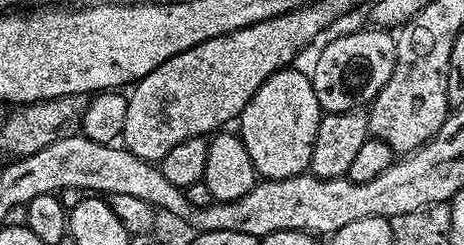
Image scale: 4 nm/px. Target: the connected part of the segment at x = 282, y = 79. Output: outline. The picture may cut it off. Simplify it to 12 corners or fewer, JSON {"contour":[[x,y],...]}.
{"contour":[[308,72],[255,91],[239,136],[271,181],[309,168],[323,110]]}

